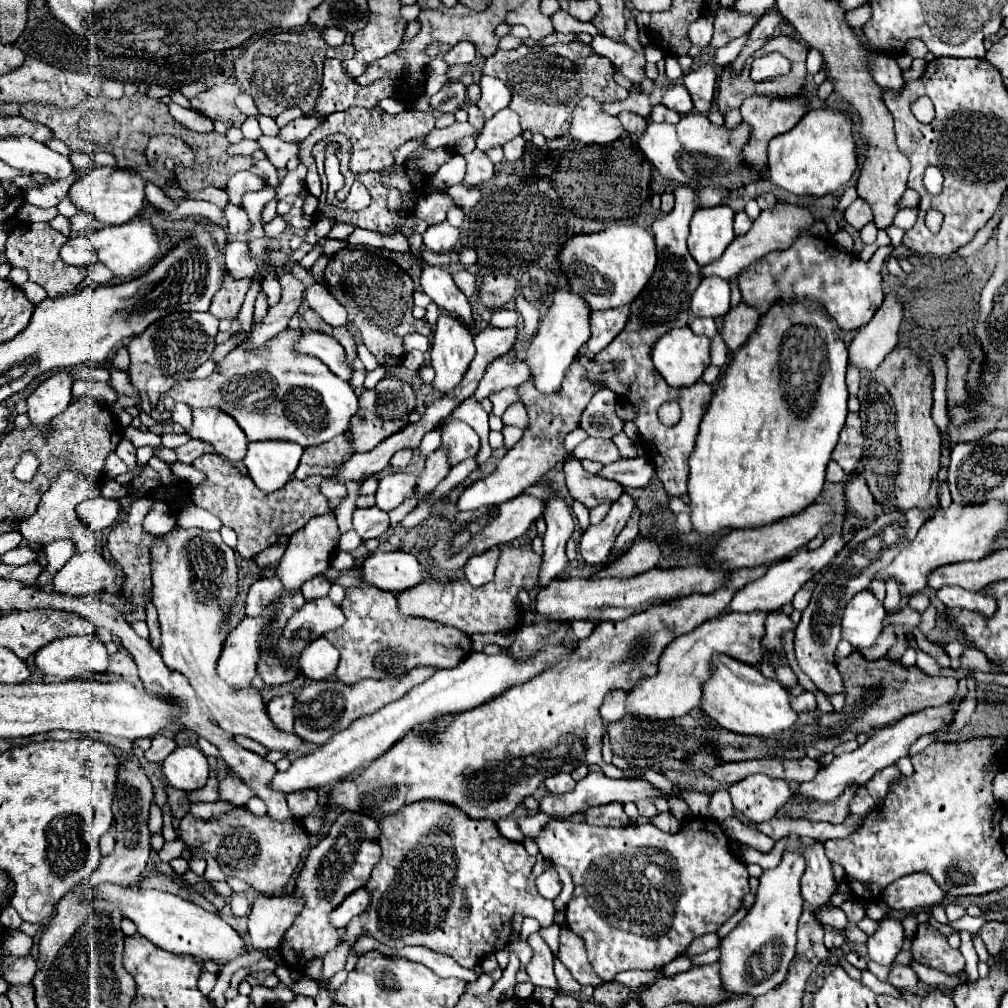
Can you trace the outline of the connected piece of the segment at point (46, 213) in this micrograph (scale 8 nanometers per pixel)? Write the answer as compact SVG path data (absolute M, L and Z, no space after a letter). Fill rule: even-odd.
M25 203L19 211L17 211L17 217L19 221L51 221L59 215L59 211L55 207L51 209L41 209L41 207L35 207L31 203Z

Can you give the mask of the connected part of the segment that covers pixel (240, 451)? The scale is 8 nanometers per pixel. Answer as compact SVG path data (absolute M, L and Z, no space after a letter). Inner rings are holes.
M195 409L191 437L209 443L217 455L229 461L243 461L247 453L247 437L241 427L219 409Z

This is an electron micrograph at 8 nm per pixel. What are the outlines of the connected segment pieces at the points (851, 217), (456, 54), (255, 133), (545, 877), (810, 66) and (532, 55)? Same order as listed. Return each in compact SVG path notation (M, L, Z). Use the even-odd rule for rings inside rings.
M855 199L851 203L849 209L845 209L845 219L851 227L855 227L857 231L861 231L867 223L873 221L873 213L869 209L869 205L863 199Z
M461 41L455 47L451 47L445 57L447 65L457 65L457 63L471 63L475 59L475 45L469 41Z
M249 117L247 121L245 121L245 125L241 125L241 131L243 131L243 135L247 137L247 139L257 139L259 135L261 135L261 129L259 129L259 123L257 123L257 117Z
M549 867L543 875L537 877L537 889L545 899L551 899L551 901L561 893L561 881L553 867Z
M811 49L811 51L809 51L809 57L807 57L807 71L809 71L811 75L815 75L815 73L821 69L821 65L823 65L821 53L819 53L817 49Z
M581 41L547 47L523 45L511 51L497 51L487 59L483 73L495 75L509 85L513 91L513 111L521 117L523 131L527 131L527 125L535 125L535 131L547 139L555 139L569 131L571 113L583 97L593 97L599 103L623 101L629 97L629 91L613 81L613 63Z

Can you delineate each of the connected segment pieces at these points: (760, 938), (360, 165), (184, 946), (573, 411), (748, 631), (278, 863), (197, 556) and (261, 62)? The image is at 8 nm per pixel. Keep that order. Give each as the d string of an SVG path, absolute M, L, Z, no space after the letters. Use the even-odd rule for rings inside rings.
M791 835L781 863L775 869L763 871L759 877L755 905L749 909L745 919L721 941L721 987L729 999L763 995L785 979L789 963L795 957L795 931L803 911L803 897L799 893L799 879L803 871L803 847L799 845L799 837Z
M349 107L347 111L341 113L331 113L319 127L311 131L311 135L299 143L299 159L301 163L311 161L311 149L313 145L331 135L331 133L343 133L353 149L351 149L351 171L353 173L363 173L363 171L381 171L389 165L393 165L391 151L401 147L405 141L419 137L419 135L429 135L431 129L435 127L435 117L431 113L419 113L419 111L403 111L399 115L389 115L381 107L375 109L363 109L363 107Z
M105 883L97 887L97 893L87 893L87 897L105 897L105 901L117 905L123 913L123 917L129 917L141 935L145 935L151 943L157 947L175 953L175 955L189 955L201 961L217 961L217 963L229 963L243 953L247 953L245 941L239 937L239 933L219 915L207 913L203 907L197 907L191 901L185 901L177 895L165 893L165 891L141 891L137 887L125 889L113 883Z
M579 353L579 357L565 371L565 379L563 379L563 385L561 385L559 391L555 391L551 395L537 393L535 383L531 379L525 381L525 385L519 385L517 393L519 393L519 401L527 409L529 425L523 431L523 437L519 439L519 443L513 449L509 449L507 455L501 459L501 463L497 465L497 469L489 477L475 481L473 485L469 485L463 491L463 495L459 497L457 509L459 511L473 511L473 509L479 509L483 505L499 505L499 503L505 503L505 501L517 497L523 489L539 483L541 477L547 471L551 471L559 461L563 461L569 455L563 449L563 439L565 439L567 433L571 433L573 429L579 427L581 413L589 405L593 393L597 393L601 389L601 385L593 385L591 383L591 379L587 377L587 373L589 371L605 373L605 371L611 371L611 369L613 369L613 363L597 365L585 353Z
M731 611L731 613L705 621L703 625L695 627L691 633L677 637L665 649L659 663L659 673L655 677L643 679L637 685L637 689L629 693L627 713L637 715L637 717L671 719L671 717L681 717L697 709L701 701L701 683L709 677L711 653L725 653L749 665L757 665L763 659L761 639L765 635L765 617L767 617L765 611L757 611L757 613Z
M231 809L207 821L187 813L179 823L179 839L187 845L205 849L211 857L215 857L227 877L243 879L261 895L279 895L291 881L301 853L309 847L309 835L305 833L301 821L275 821L267 815L257 817L249 809Z
M175 525L169 533L159 535L151 549L151 581L153 603L159 611L161 657L165 665L189 679L221 729L233 735L251 737L269 749L283 753L297 751L301 739L273 725L261 693L251 687L231 689L215 673L217 657L221 655L221 645L227 637L227 617L221 611L225 609L225 603L235 601L237 595L235 551L223 543L219 531L183 529Z
M307 29L301 33L267 33L261 35L255 45L251 43L251 47L247 47L239 59L235 59L235 77L241 89L253 97L261 115L269 115L275 119L289 107L299 107L305 115L309 115L315 109L315 101L321 89L325 59L345 61L353 57L353 53L353 45L329 47L321 39L319 29Z

